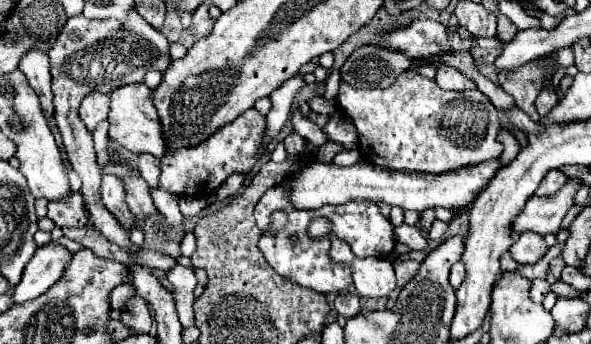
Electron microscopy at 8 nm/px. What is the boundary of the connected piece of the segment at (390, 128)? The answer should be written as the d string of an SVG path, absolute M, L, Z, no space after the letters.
M404 71L394 85L386 89L354 89L340 81L338 107L352 119L358 131L358 149L364 161L392 171L446 173L452 169L478 165L502 155L502 143L496 139L500 127L498 109L490 99L472 91L444 91L434 79L418 71Z

